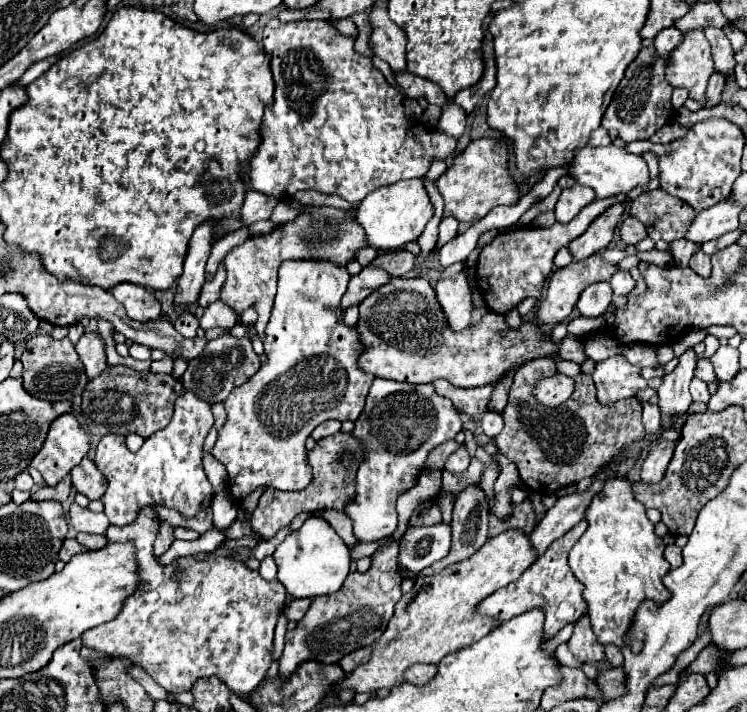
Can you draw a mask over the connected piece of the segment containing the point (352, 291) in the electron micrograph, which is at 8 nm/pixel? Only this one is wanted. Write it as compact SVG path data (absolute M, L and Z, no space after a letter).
M363 268L357 276L351 276L347 292L343 294L341 300L341 310L345 312L349 306L359 304L359 300L365 300L369 292L379 288L383 282L389 280L389 274L381 268Z

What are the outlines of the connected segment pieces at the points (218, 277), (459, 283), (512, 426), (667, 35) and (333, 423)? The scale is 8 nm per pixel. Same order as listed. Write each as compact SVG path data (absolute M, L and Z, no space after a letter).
M220 264L215 275L215 278L211 282L206 282L200 293L198 299L199 306L206 308L209 304L219 299L220 290L226 280L225 267Z
M463 272L455 274L453 278L439 280L433 288L437 292L437 300L441 304L441 310L445 314L447 326L453 332L461 332L463 328L469 326L471 318L471 288L475 284L467 284L467 276Z
M537 358L521 364L515 370L509 402L501 412L505 428L495 436L495 444L519 470L521 482L535 494L547 496L593 476L595 470L609 460L615 460L625 448L645 438L641 424L639 398L619 400L611 408L601 406L595 398L595 386L589 374L575 376L575 392L557 408L537 402L533 388L541 378L555 374L553 358Z
M673 26L665 28L663 32L659 32L659 36L653 38L653 46L655 46L659 58L667 56L679 42L681 42L681 32L677 28L673 28Z
M327 420L327 422L323 422L323 424L319 424L315 430L313 430L313 438L315 440L321 440L321 438L325 438L325 436L333 436L333 434L337 434L341 430L341 422L339 420Z

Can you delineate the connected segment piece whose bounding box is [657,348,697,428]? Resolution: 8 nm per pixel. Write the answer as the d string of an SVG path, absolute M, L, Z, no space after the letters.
M687 348L679 356L677 368L663 378L663 384L659 386L659 408L663 414L663 428L669 428L669 418L673 414L681 414L691 404L689 394L689 382L693 378L693 370L697 364L697 354L693 348Z

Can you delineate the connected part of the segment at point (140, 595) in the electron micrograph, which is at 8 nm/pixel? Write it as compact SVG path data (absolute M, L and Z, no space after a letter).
M153 504L143 506L137 512L137 518L127 526L109 526L105 538L109 544L115 542L133 542L137 558L137 576L139 584L135 592L123 600L121 612L107 624L95 626L83 632L83 646L101 650L107 656L123 656L131 662L143 666L151 678L163 686L167 692L185 692L201 676L221 678L233 692L251 692L267 676L273 656L273 630L277 616L285 606L287 592L279 580L265 580L259 570L251 570L237 560L225 556L205 556L199 554L189 560L175 560L175 564L163 568L155 564L153 558L153 540L155 530L159 528L159 514Z

